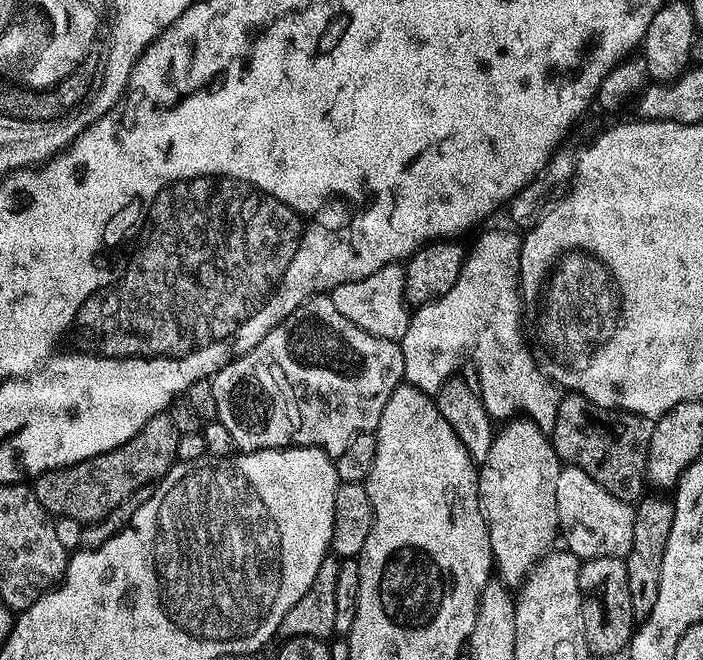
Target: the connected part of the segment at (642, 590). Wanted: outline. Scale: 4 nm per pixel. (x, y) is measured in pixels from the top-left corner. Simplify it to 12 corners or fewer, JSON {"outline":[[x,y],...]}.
{"outline":[[667,495],[635,501],[634,542],[623,557],[630,606],[648,616],[674,526]]}

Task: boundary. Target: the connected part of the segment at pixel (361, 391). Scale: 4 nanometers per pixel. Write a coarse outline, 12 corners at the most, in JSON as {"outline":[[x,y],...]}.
{"outline":[[328,294],[211,377],[241,453],[340,456],[403,380]]}

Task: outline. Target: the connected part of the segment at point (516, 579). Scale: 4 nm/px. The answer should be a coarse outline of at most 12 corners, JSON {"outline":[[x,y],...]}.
{"outline":[[526,418],[493,435],[480,509],[499,583],[558,540],[551,439]]}

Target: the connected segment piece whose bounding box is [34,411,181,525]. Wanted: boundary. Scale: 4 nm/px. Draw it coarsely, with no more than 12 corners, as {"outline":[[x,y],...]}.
{"outline":[[167,411],[122,446],[35,477],[53,517],[82,525],[177,463]]}

